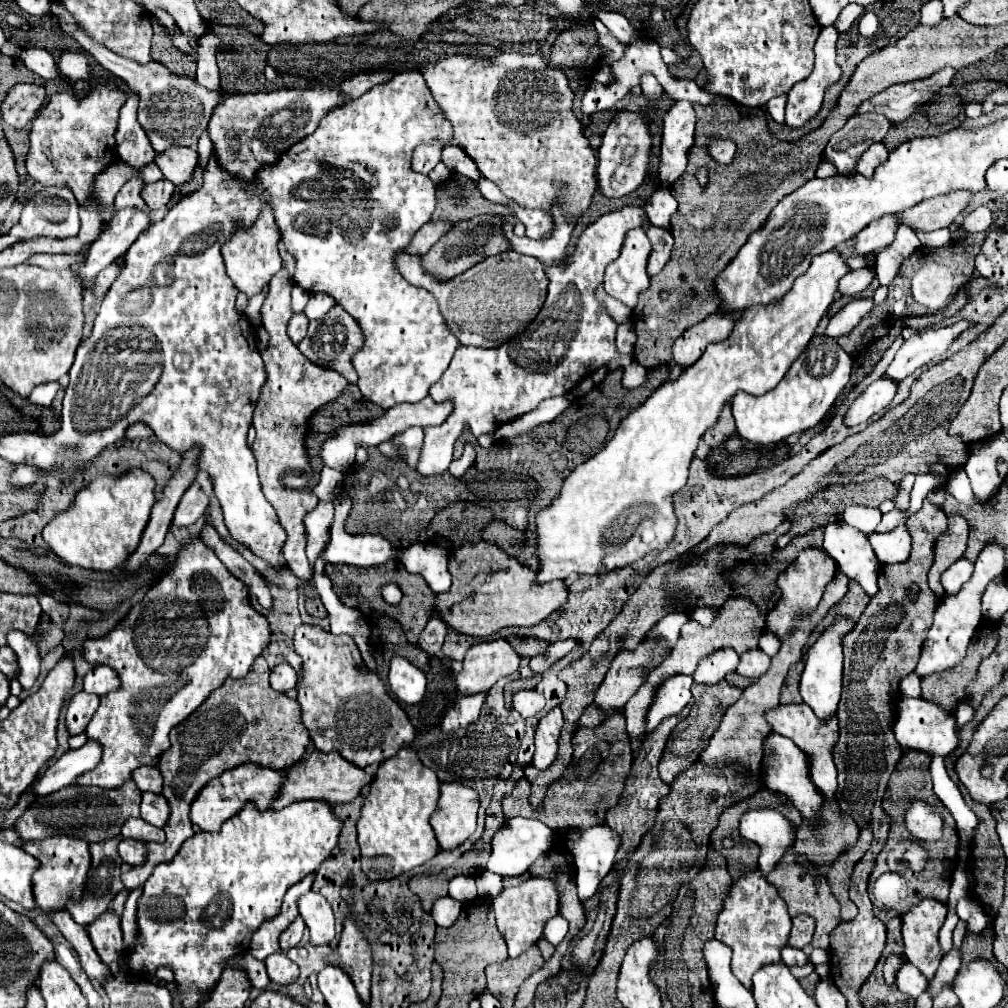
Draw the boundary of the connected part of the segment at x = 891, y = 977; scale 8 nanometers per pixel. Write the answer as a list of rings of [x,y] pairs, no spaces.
[[[890,954],[884,962],[884,980],[888,984],[894,984],[896,982],[896,972],[900,970],[900,966],[904,964],[904,956],[902,954]]]

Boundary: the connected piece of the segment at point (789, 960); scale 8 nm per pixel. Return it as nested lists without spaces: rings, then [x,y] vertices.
[[[784,948],[782,950],[782,962],[788,966],[788,968],[794,968],[794,966],[806,966],[808,964],[808,956],[802,952],[802,950],[792,950],[792,948]]]

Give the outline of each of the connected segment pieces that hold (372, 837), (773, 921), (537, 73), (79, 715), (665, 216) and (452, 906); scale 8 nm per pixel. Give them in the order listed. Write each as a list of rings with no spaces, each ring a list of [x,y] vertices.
[[[404,748],[398,756],[380,764],[356,826],[362,870],[370,880],[396,878],[402,872],[428,862],[438,852],[438,842],[428,822],[438,808],[438,798],[440,782],[434,776],[434,770],[426,768],[418,760],[418,752],[414,748]]]
[[[752,872],[732,884],[730,896],[718,914],[716,938],[732,948],[732,974],[750,990],[754,972],[780,960],[780,950],[788,944],[790,930],[792,918],[788,916],[786,902],[778,896],[776,888],[770,886],[768,880],[760,878],[758,872]]]
[[[502,52],[490,60],[472,56],[448,56],[422,70],[428,88],[454,126],[454,142],[476,162],[484,178],[492,180],[502,194],[516,200],[522,208],[542,208],[550,212],[554,198],[560,198],[566,208],[580,216],[592,202],[596,190],[596,154],[582,134],[578,118],[572,114],[574,94],[564,72],[544,62],[540,56],[522,56],[516,52]]]
[[[78,692],[72,696],[68,712],[66,712],[66,726],[70,730],[70,734],[82,734],[92,718],[92,714],[96,712],[100,704],[100,696],[98,694],[88,694],[88,692]]]
[[[668,188],[656,190],[656,192],[650,196],[650,200],[646,202],[646,206],[644,206],[644,210],[646,210],[646,214],[650,216],[652,224],[658,224],[658,226],[662,226],[662,228],[666,228],[666,230],[670,230],[668,220],[670,220],[670,216],[672,216],[672,212],[676,212],[676,208],[678,208],[678,204],[676,204],[674,196],[668,192]]]
[[[450,896],[438,898],[438,900],[434,902],[434,906],[432,906],[432,918],[434,918],[434,922],[438,924],[438,926],[448,928],[448,926],[452,926],[454,920],[458,918],[460,908],[462,908],[462,904],[460,904],[458,900],[450,898]]]

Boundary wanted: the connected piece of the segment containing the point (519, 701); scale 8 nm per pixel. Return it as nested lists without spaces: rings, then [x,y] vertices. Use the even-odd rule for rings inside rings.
[[[522,690],[514,694],[514,710],[522,716],[522,718],[530,718],[536,716],[538,712],[542,712],[544,708],[544,696],[540,696],[536,690]]]

